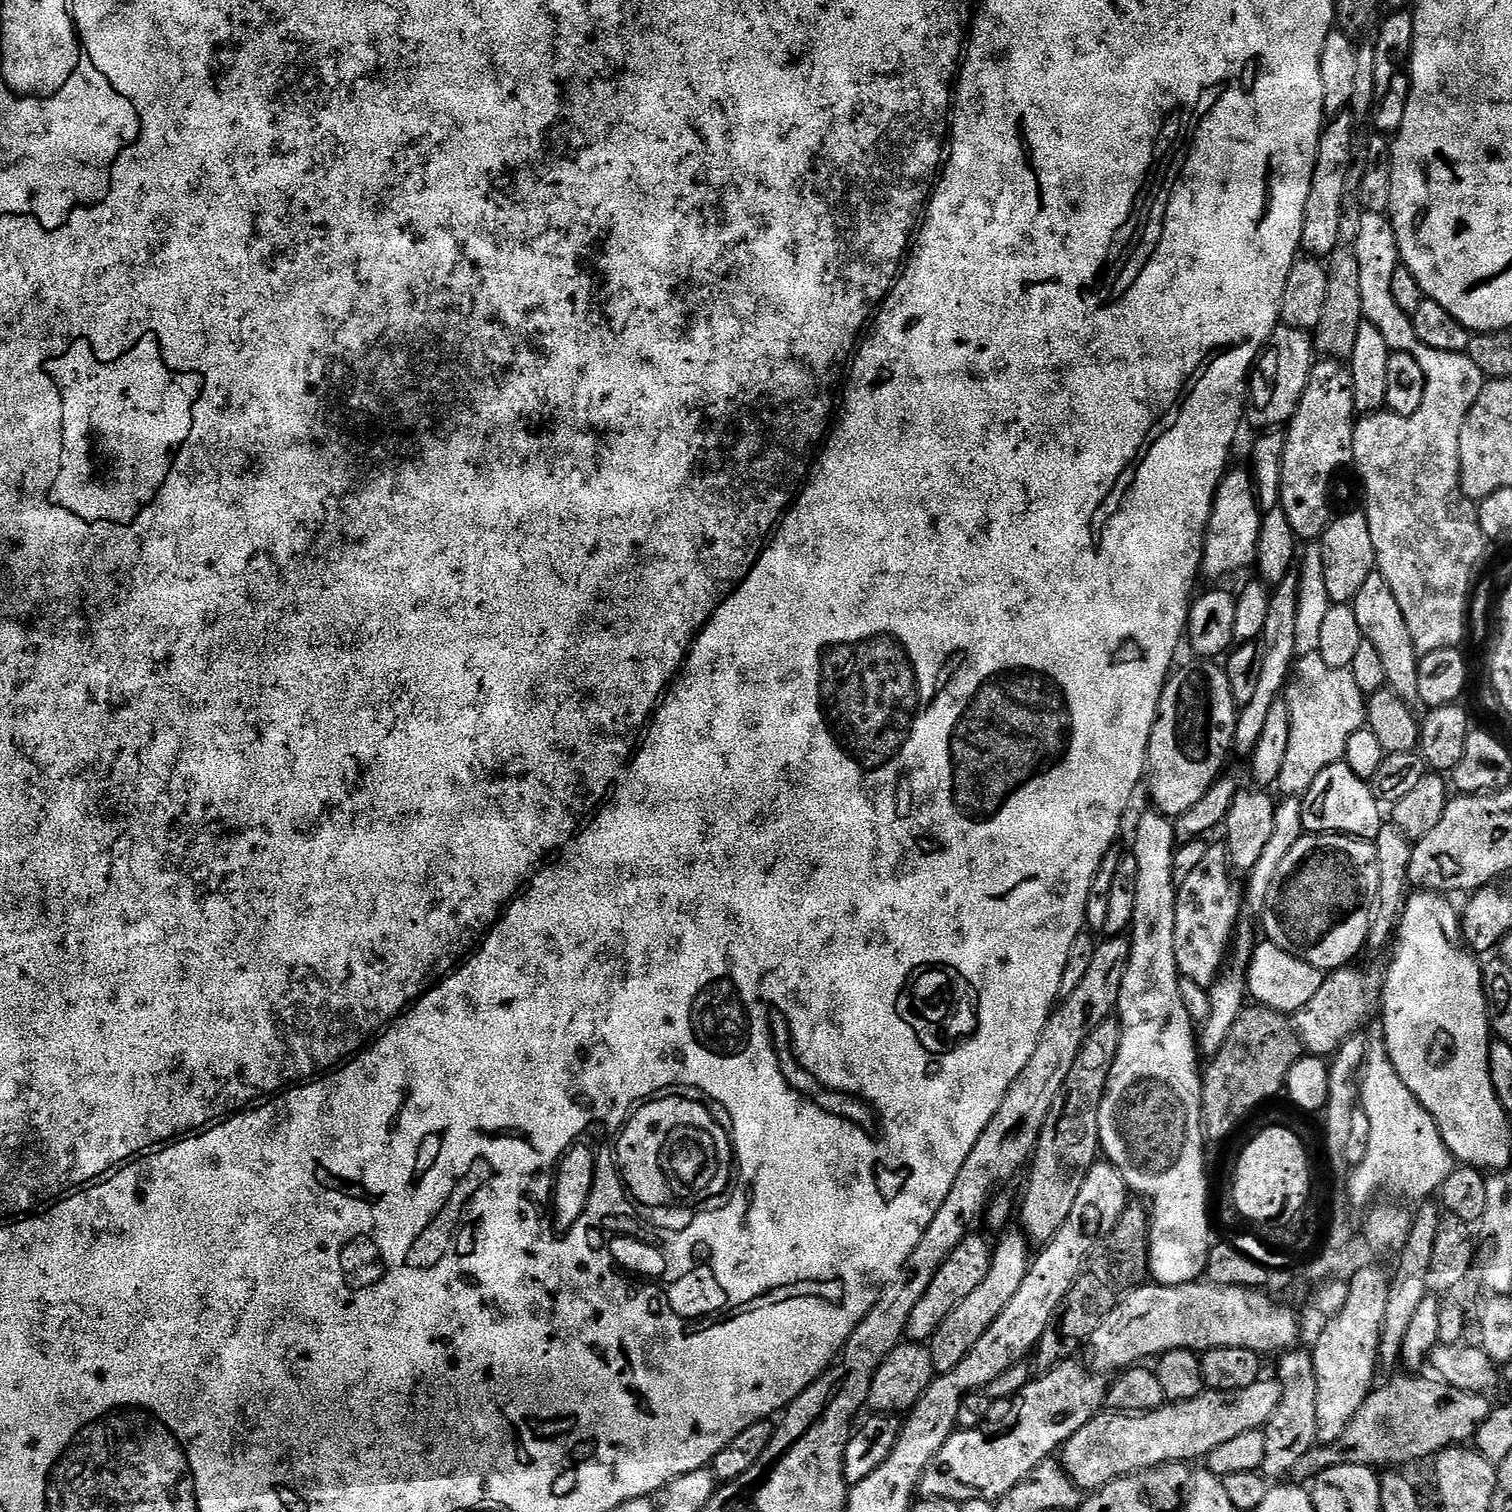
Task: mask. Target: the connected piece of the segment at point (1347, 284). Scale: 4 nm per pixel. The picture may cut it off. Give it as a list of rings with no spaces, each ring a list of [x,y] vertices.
[[[1360,150],[1355,153],[1355,163],[1348,171],[1348,185],[1346,195],[1342,202],[1342,226],[1340,227],[1340,245],[1327,257],[1328,281],[1326,282],[1326,306],[1322,313],[1322,322],[1314,330],[1314,348],[1321,357],[1338,360],[1341,362],[1351,361],[1354,354],[1354,342],[1358,339],[1358,326],[1365,323],[1364,311],[1362,310],[1362,289],[1358,275],[1358,258],[1353,245],[1356,243],[1356,235],[1360,229],[1360,217],[1362,209],[1360,191],[1364,165],[1368,163],[1367,151]]]

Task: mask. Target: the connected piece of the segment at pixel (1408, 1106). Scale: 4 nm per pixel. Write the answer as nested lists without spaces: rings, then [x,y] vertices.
[[[1369,1043],[1368,1053],[1360,1071],[1360,1105],[1368,1119],[1366,1139],[1368,1145],[1362,1162],[1353,1167],[1348,1180],[1347,1199],[1353,1205],[1368,1206],[1379,1192],[1393,1192],[1396,1196],[1405,1196],[1408,1200],[1420,1202],[1424,1196],[1424,1172],[1436,1168],[1436,1148],[1444,1148],[1434,1118],[1406,1090],[1406,1082],[1398,1078],[1394,1066],[1388,1057],[1388,1049],[1383,1043]]]

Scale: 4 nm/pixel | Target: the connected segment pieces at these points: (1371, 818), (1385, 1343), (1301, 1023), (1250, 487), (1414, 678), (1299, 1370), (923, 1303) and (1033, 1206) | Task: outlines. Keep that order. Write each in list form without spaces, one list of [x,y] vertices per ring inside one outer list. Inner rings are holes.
[[[1346,763],[1326,766],[1314,778],[1310,790],[1300,800],[1302,806],[1302,826],[1308,834],[1335,834],[1337,836],[1355,836],[1358,840],[1375,841],[1382,827],[1380,811],[1382,805],[1372,793],[1372,785],[1358,778],[1354,770]]]
[[[1424,1202],[1415,1209],[1412,1217],[1412,1229],[1406,1238],[1403,1248],[1398,1253],[1400,1265],[1396,1273],[1391,1273],[1390,1279],[1390,1302],[1386,1306],[1386,1322],[1382,1326],[1382,1338],[1380,1339],[1380,1364],[1383,1367],[1397,1367],[1400,1364],[1402,1344],[1406,1339],[1406,1329],[1414,1319],[1418,1305],[1422,1298],[1430,1295],[1428,1290],[1428,1279],[1430,1278],[1430,1262],[1434,1259],[1434,1242],[1438,1238],[1438,1226],[1442,1215],[1442,1208],[1439,1203],[1428,1204]]]
[[[1345,966],[1329,971],[1324,977],[1318,994],[1314,994],[1314,998],[1310,998],[1310,1002],[1306,1002],[1306,1006],[1302,1006],[1302,1010],[1298,1010],[1294,1013],[1294,1027],[1296,1029],[1296,1035],[1300,1037],[1303,1051],[1310,1056],[1331,1057],[1340,1049],[1344,1041],[1357,1035],[1357,1033],[1361,1031],[1360,1027],[1362,1027],[1375,1012],[1377,1015],[1381,1004],[1382,976],[1379,971],[1377,973],[1359,972],[1356,966]]]
[[[1229,471],[1216,490],[1212,513],[1204,538],[1203,575],[1228,576],[1239,568],[1251,569],[1256,563],[1256,547],[1260,533],[1262,509],[1256,503],[1256,486],[1247,471]]]
[[[1374,571],[1362,590],[1358,590],[1356,599],[1350,607],[1354,610],[1354,618],[1358,618],[1358,626],[1362,630],[1364,639],[1378,650],[1382,667],[1386,670],[1387,687],[1409,702],[1419,701],[1418,694],[1418,666],[1420,656],[1414,646],[1414,638],[1410,638],[1410,629],[1406,626],[1406,618],[1402,618],[1402,609],[1398,607],[1398,598],[1394,598],[1394,590],[1390,590],[1390,582],[1381,572]]]
[[[1289,1350],[1279,1357],[1280,1365],[1277,1366],[1276,1372],[1274,1372],[1275,1379],[1279,1380],[1280,1388],[1282,1390],[1282,1398],[1278,1402],[1278,1410],[1274,1412],[1270,1418],[1270,1422],[1264,1425],[1262,1431],[1266,1434],[1266,1462],[1262,1469],[1263,1475],[1267,1477],[1269,1481],[1280,1482],[1280,1480],[1285,1476],[1285,1478],[1291,1477],[1294,1466],[1298,1466],[1299,1460],[1301,1460],[1306,1453],[1308,1453],[1311,1448],[1317,1447],[1316,1435],[1318,1434],[1318,1390],[1316,1389],[1316,1375],[1314,1374],[1314,1362],[1312,1361],[1311,1351],[1304,1350]]]
[[[970,1234],[961,1242],[958,1250],[954,1250],[954,1254],[950,1254],[950,1258],[942,1262],[942,1270],[934,1274],[934,1282],[930,1282],[926,1294],[922,1294],[922,1299],[914,1306],[910,1322],[906,1322],[904,1334],[909,1341],[928,1342],[934,1334],[938,1334],[938,1326],[942,1326],[942,1322],[950,1318],[950,1313],[986,1279],[992,1261],[993,1247],[992,1240],[988,1241],[984,1236]]]
[[[1109,1018],[1094,1026],[1082,1042],[1078,1050],[1078,1058],[1074,1058],[1074,1066],[1062,1082],[1062,1090],[1054,1102],[1054,1106],[1048,1111],[1046,1122],[1040,1131],[1040,1141],[1036,1144],[1036,1151],[1030,1157],[1030,1169],[1032,1173],[1028,1176],[1028,1189],[1024,1192],[1024,1201],[1018,1204],[1019,1227],[1033,1245],[1043,1246],[1062,1230],[1062,1222],[1070,1218],[1070,1210],[1074,1201],[1078,1199],[1078,1193],[1082,1191],[1082,1182],[1086,1182],[1086,1174],[1098,1163],[1100,1152],[1100,1139],[1098,1138],[1098,1110],[1102,1106],[1102,1096],[1106,1090],[1106,1082],[1110,1078],[1110,1066],[1114,1066],[1114,1058],[1118,1058],[1118,1046],[1122,1042],[1122,1029],[1120,1021]]]

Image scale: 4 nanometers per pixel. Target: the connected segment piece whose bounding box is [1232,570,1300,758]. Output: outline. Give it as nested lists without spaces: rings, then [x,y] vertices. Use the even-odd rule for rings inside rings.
[[[1293,570],[1286,574],[1281,584],[1275,585],[1270,592],[1270,611],[1266,613],[1266,626],[1262,637],[1262,674],[1258,677],[1258,686],[1251,702],[1246,702],[1237,711],[1236,729],[1234,730],[1233,745],[1244,755],[1251,757],[1252,751],[1258,746],[1258,740],[1262,738],[1262,729],[1270,706],[1274,706],[1276,700],[1281,699],[1286,685],[1291,677],[1293,667],[1298,659],[1296,655],[1296,636],[1298,630],[1298,590],[1300,589],[1300,573]]]

